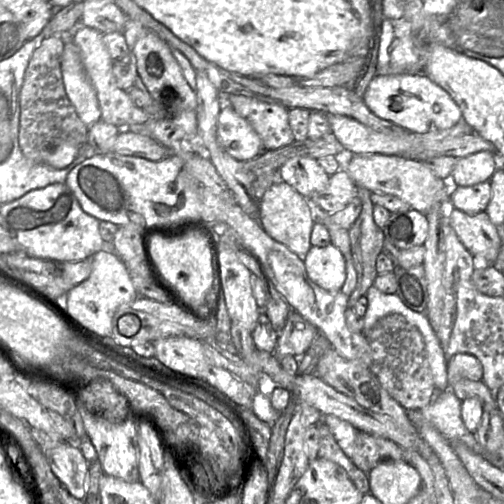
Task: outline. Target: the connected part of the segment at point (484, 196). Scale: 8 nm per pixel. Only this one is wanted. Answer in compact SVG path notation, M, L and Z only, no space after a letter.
M490 181L472 186L453 186L451 189L451 205L467 213L485 212L490 199Z

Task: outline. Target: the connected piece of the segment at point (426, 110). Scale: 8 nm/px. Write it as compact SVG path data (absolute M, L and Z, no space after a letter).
M421 73L375 76L362 98L374 115L411 132L427 133L445 130L462 120L461 109L451 96Z

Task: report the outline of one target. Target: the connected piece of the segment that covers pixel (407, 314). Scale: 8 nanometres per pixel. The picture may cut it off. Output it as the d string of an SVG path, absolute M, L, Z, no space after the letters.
M372 285L366 292L368 306L363 316L363 334L366 334L373 325L382 317L389 314L400 314L408 322L416 322L417 326L425 326L428 321L425 313L408 307L397 295L397 293L383 293Z

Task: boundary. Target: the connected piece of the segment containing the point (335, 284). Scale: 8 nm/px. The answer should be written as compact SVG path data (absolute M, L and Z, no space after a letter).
M312 246L303 258L309 278L321 288L339 291L346 279L344 255L334 246Z

